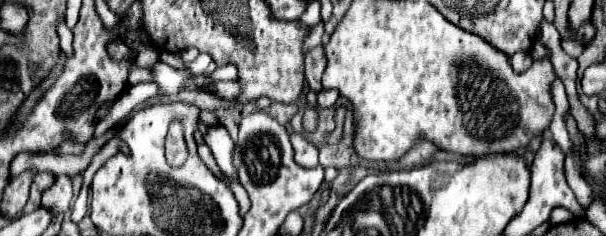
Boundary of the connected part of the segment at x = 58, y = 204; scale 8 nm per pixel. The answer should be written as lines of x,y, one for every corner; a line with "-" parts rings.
57,177
53,187
49,187
49,191
43,193
43,205
45,207
51,207
57,213
65,213
71,205
71,199
73,199
73,189
67,189
65,187
65,179
63,177

